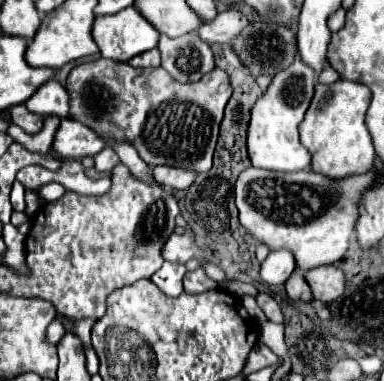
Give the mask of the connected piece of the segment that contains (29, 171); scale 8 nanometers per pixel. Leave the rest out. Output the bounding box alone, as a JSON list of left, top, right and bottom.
[16,164,60,190]

